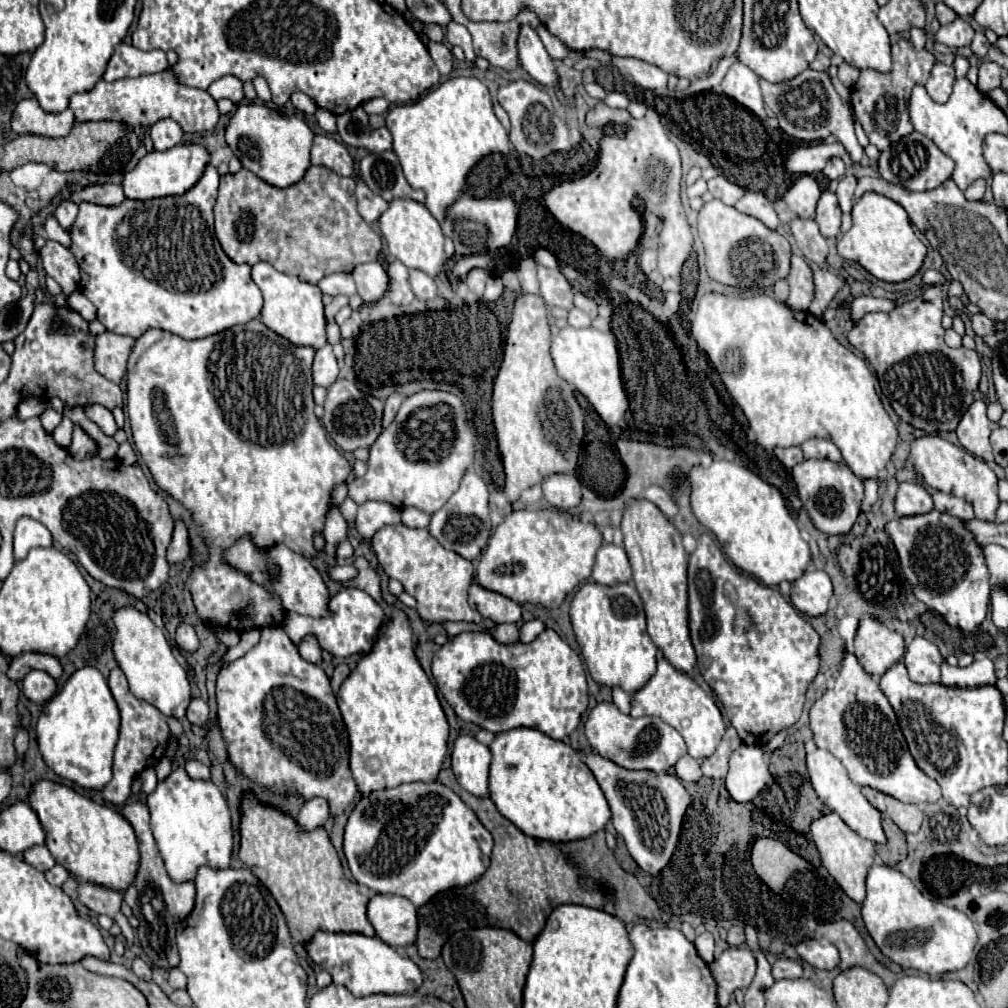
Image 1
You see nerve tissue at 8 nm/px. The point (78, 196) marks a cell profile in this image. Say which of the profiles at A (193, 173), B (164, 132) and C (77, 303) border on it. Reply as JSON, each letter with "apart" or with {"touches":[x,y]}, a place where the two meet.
{"A":{"touches":[122,189]},"B":"apart","C":"apart"}

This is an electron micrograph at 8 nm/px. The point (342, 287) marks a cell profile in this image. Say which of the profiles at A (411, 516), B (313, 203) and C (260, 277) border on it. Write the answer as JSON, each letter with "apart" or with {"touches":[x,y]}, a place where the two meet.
{"A":"apart","B":{"touches":[334,273]},"C":{"touches":[320,289]}}

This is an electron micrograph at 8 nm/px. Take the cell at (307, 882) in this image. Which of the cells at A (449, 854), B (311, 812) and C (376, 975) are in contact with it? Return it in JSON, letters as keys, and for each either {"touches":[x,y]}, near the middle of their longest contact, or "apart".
{"A":{"touches":[363,885]},"B":{"touches":[307,829]},"C":{"touches":[338,931]}}

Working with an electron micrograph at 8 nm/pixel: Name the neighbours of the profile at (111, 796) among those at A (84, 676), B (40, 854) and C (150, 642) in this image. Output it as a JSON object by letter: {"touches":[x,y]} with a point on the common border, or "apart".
{"A":{"touches":[118,730]},"B":"apart","C":{"touches":[139,697]}}

